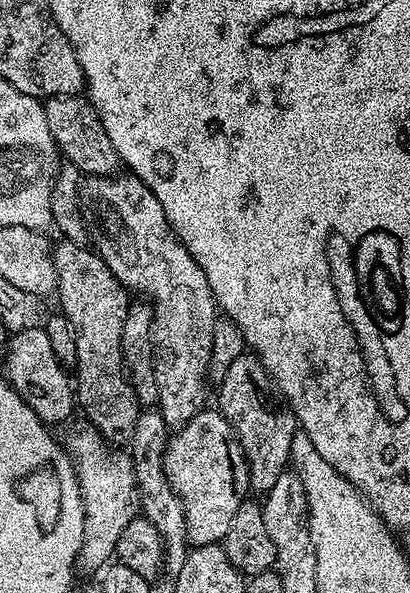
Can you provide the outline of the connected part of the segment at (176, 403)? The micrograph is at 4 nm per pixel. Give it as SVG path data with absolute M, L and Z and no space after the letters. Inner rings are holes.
M115 173L112 175L91 175L83 178L80 183L80 198L82 200L82 217L86 221L89 234L95 235L94 243L92 239L93 250L98 252L98 256L112 269L112 273L119 281L125 285L127 291L137 293L139 291L141 298L154 306L154 325L152 328L152 338L154 341L154 372L156 373L156 393L158 394L157 410L162 412L167 428L177 429L187 423L192 417L196 417L199 411L207 406L206 403L206 383L208 384L208 372L210 370L210 354L212 353L212 341L214 340L214 324L220 318L220 312L214 302L214 294L208 285L208 277L204 277L204 271L200 265L188 253L188 249L178 240L178 234L170 228L168 217L164 217L164 209L160 201L140 180L129 173Z

